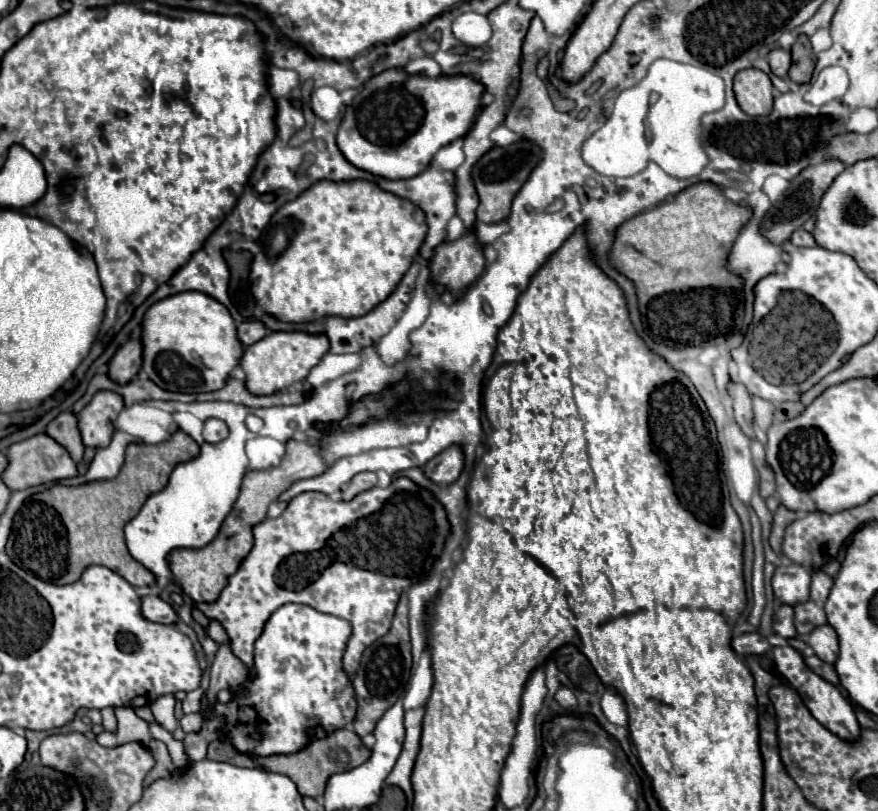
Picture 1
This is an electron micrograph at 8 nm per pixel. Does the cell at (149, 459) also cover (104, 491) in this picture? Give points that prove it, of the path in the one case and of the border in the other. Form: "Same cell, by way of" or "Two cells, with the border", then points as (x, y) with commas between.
Same cell, by way of (132, 466)

